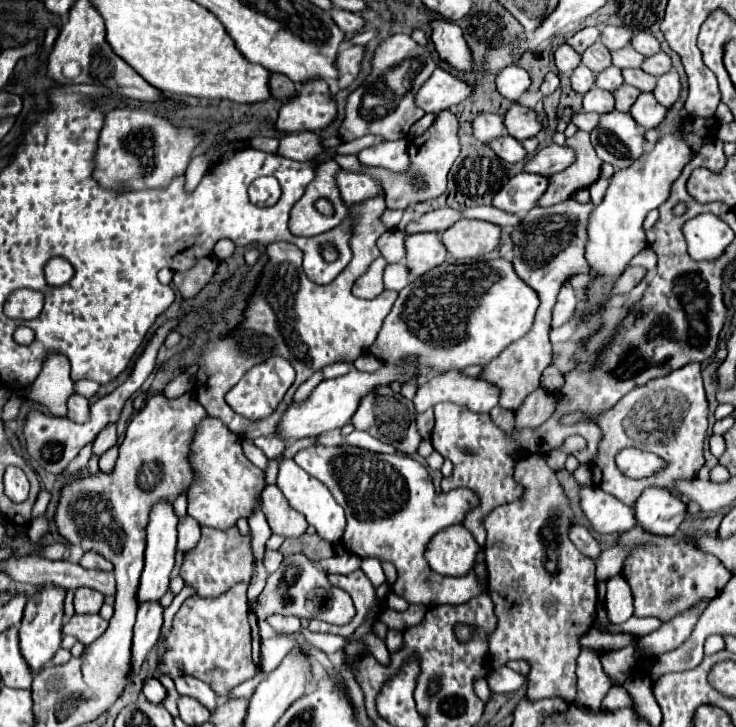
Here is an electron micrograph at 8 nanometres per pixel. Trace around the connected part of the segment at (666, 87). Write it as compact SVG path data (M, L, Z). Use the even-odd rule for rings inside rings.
M675 70L663 74L657 78L657 86L653 90L655 98L659 104L663 106L671 106L677 98L679 98L679 90L681 90L681 84L679 84L679 74Z

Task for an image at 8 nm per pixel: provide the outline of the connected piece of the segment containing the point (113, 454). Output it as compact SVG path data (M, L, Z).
M115 444L113 448L109 448L109 450L101 456L101 460L99 460L99 468L101 468L103 472L111 472L111 470L113 470L115 460L117 460L117 450L119 450L119 444Z

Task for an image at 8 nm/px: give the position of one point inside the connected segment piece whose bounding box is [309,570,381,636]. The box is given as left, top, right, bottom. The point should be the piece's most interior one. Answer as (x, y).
(357, 585)

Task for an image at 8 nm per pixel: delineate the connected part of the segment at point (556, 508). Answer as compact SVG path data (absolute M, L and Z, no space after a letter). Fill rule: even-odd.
M527 456L527 458L521 458L515 466L515 480L519 484L525 486L525 494L521 500L515 500L511 504L503 504L503 506L497 506L493 508L485 518L483 518L483 526L487 530L487 544L485 544L485 566L487 566L487 592L491 596L491 600L495 602L495 614L499 618L497 622L497 628L495 628L495 634L491 634L491 642L489 642L489 654L491 654L491 660L495 666L503 666L505 662L509 660L525 660L531 670L529 670L529 698L531 700L539 700L539 698L545 698L545 696L561 696L561 698L567 698L569 702L575 700L575 694L577 694L577 674L575 674L575 668L577 668L577 656L579 656L579 650L581 650L581 636L589 632L589 628L593 626L595 622L595 606L597 606L597 580L595 580L595 562L581 554L577 550L577 546L569 540L567 536L567 530L571 526L571 508L569 508L569 500L567 496L563 494L563 488L559 486L557 478L555 478L555 472L545 464L545 458L543 456Z

